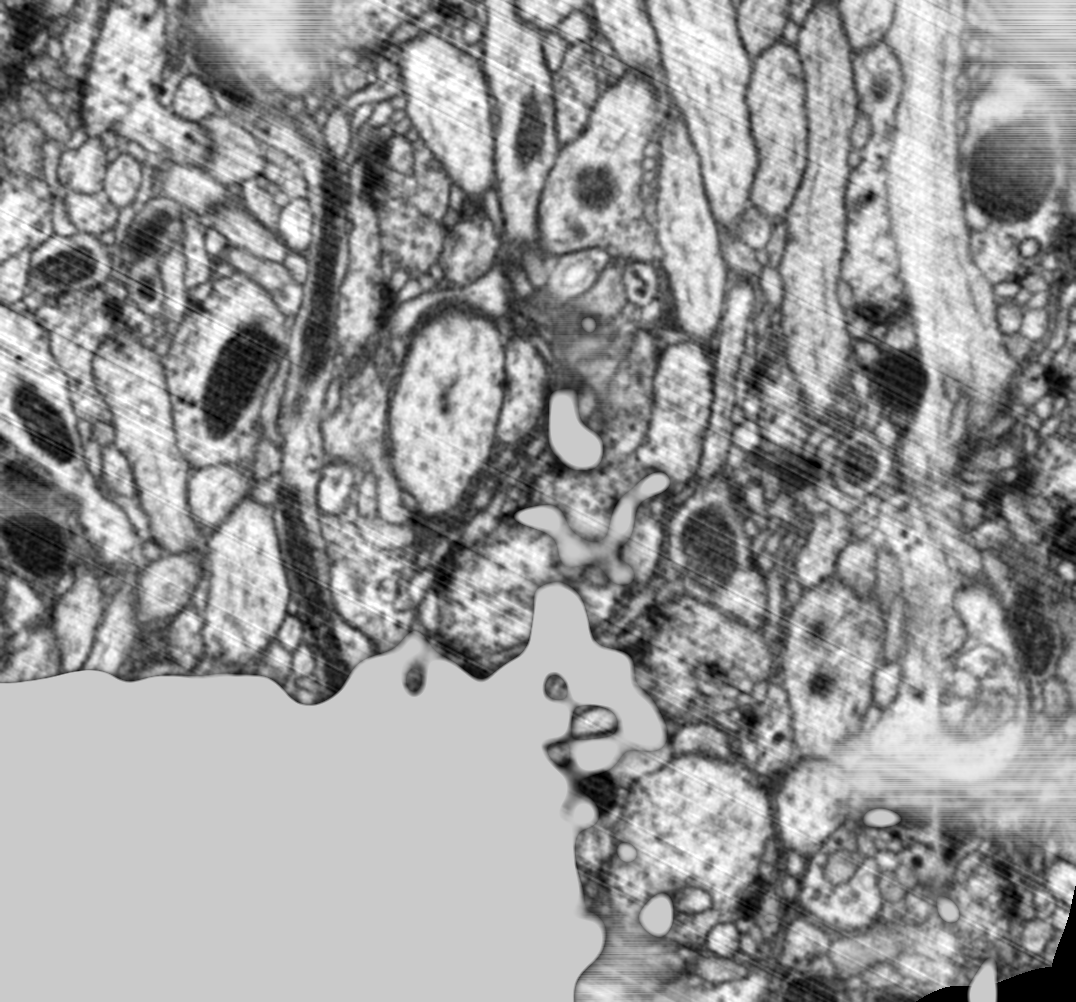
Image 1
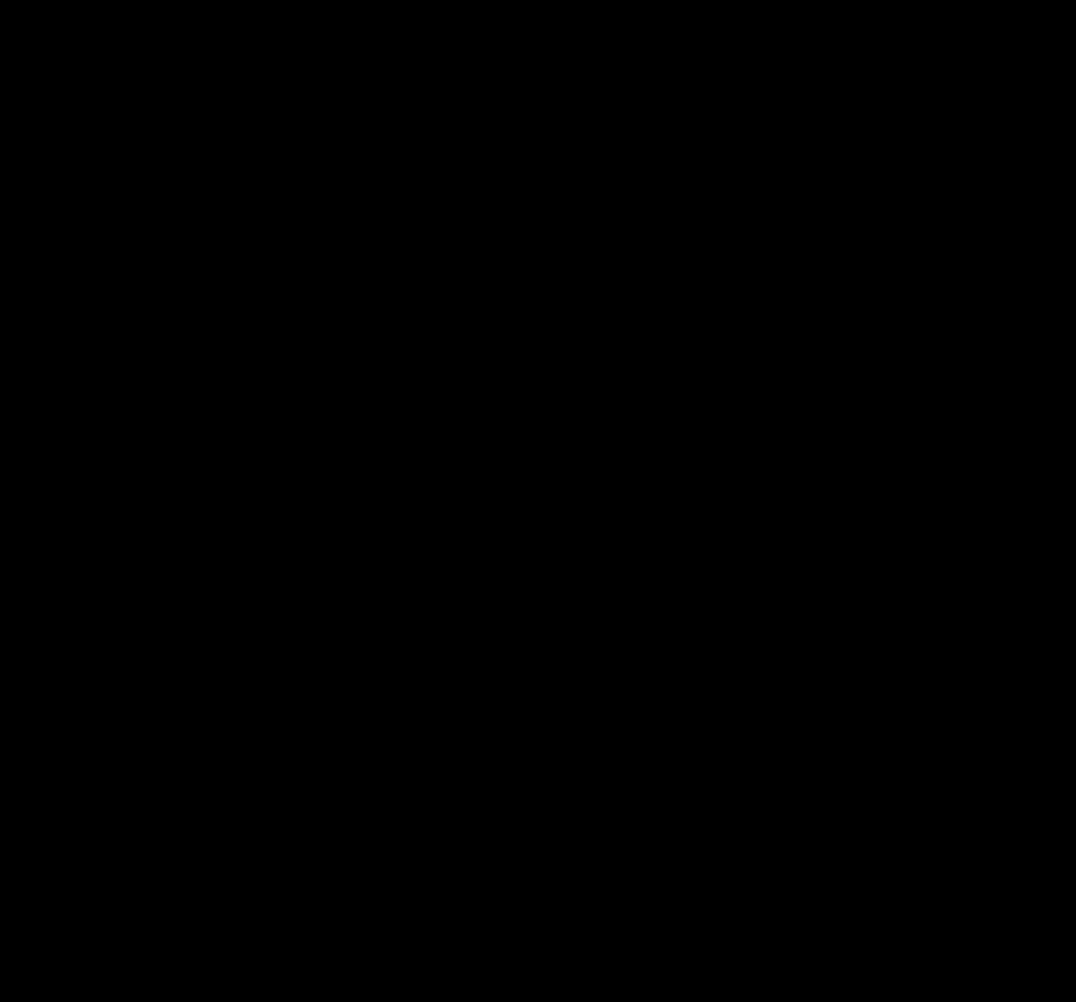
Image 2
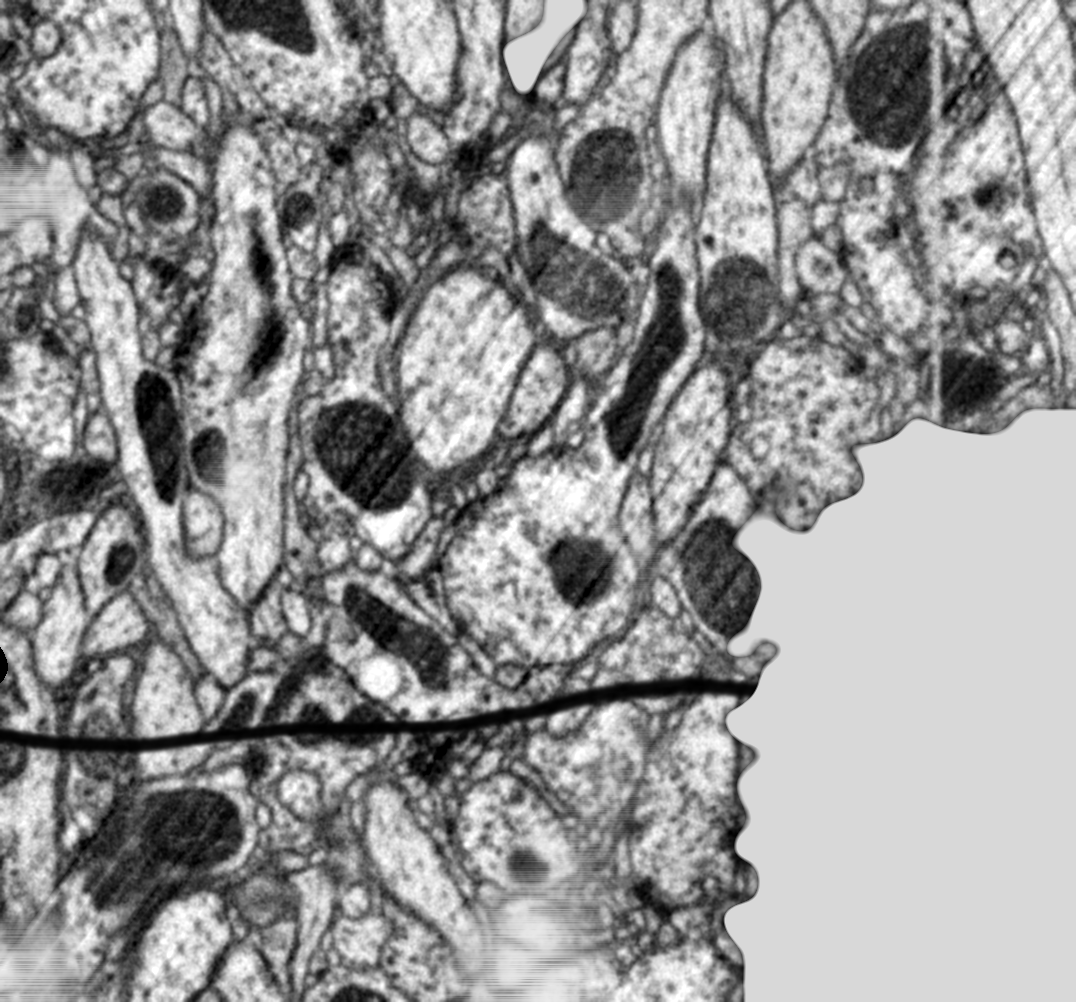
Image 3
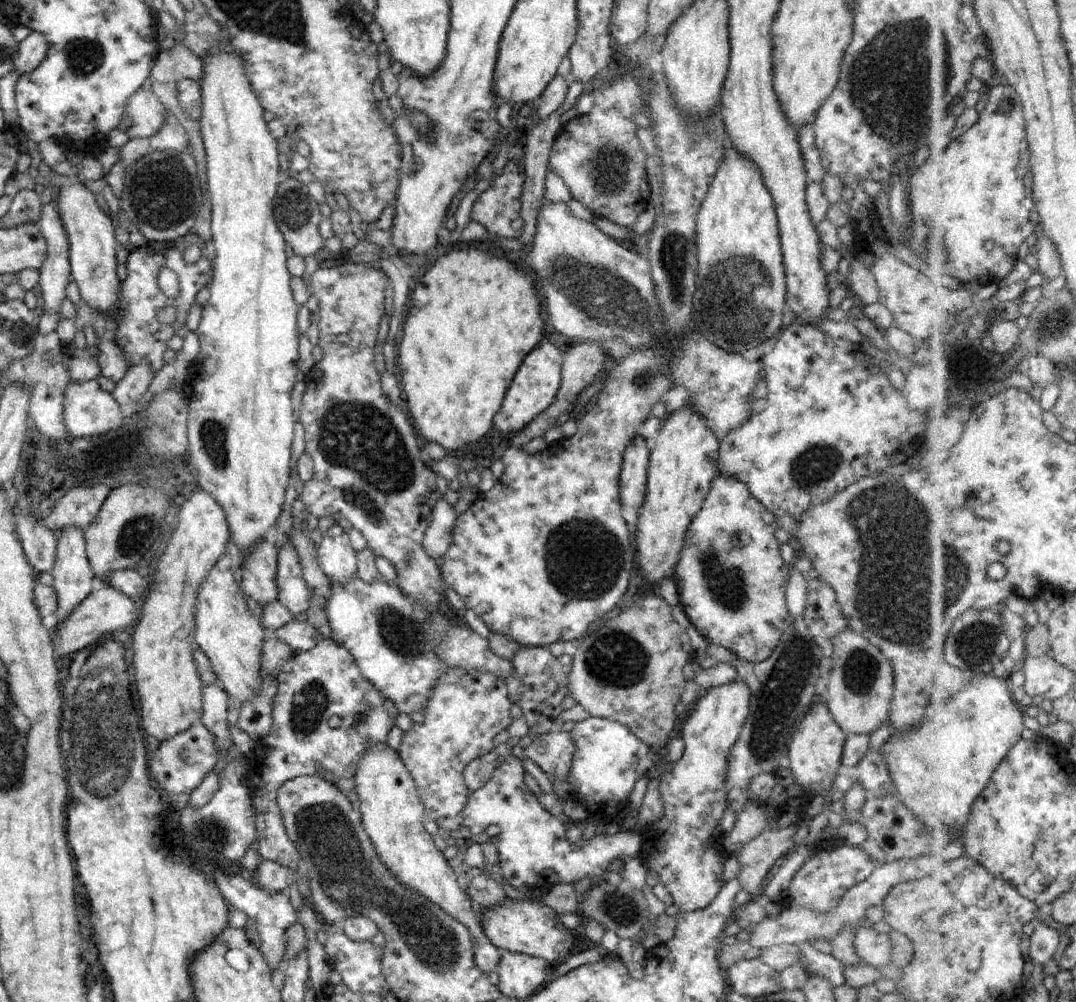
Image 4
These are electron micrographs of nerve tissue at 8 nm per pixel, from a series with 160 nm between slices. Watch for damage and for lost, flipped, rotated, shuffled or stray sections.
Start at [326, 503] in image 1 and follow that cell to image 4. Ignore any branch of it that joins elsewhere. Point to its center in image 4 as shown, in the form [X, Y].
[338, 560]

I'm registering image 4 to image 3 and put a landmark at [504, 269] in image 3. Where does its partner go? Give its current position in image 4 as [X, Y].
[504, 265]

